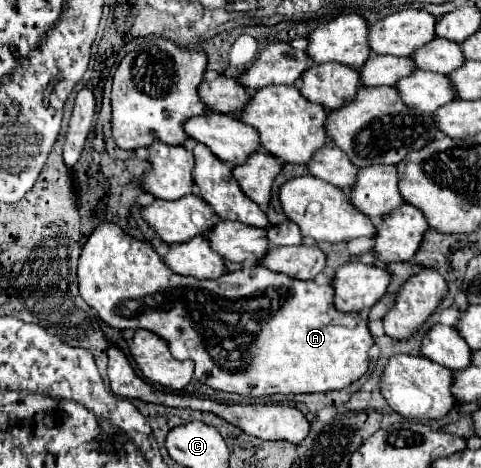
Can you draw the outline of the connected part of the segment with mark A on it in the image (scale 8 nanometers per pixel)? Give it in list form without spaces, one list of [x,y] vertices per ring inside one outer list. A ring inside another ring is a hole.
[[[102,221],[96,225],[82,247],[78,259],[78,291],[110,327],[138,329],[130,345],[130,353],[146,379],[168,389],[184,389],[192,375],[196,375],[198,381],[214,389],[252,397],[274,393],[318,393],[352,385],[366,375],[370,365],[368,351],[374,345],[374,339],[368,321],[362,319],[360,313],[338,311],[334,307],[332,285],[292,279],[262,265],[242,267],[240,271],[222,275],[214,281],[182,277],[166,267],[164,259],[148,241],[128,235],[112,221]]]

